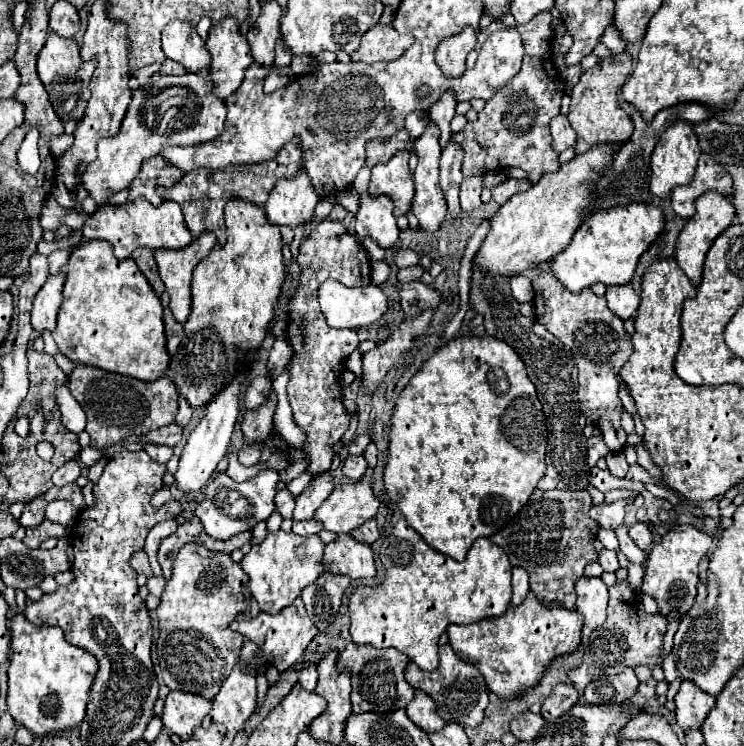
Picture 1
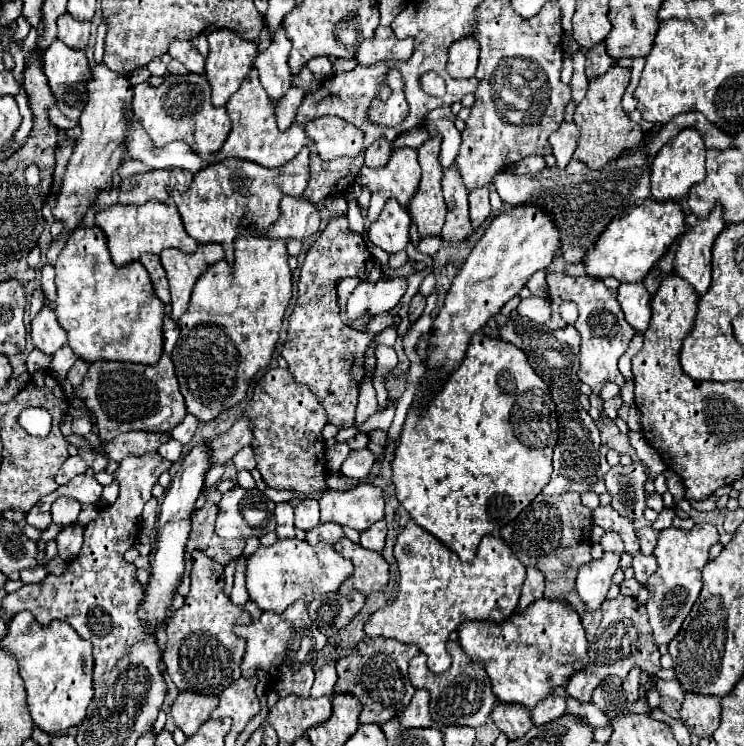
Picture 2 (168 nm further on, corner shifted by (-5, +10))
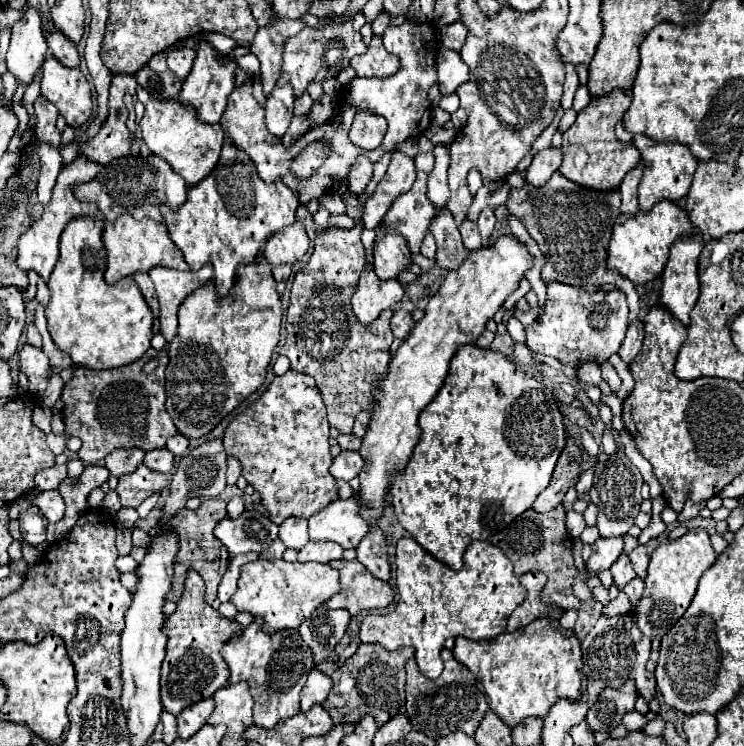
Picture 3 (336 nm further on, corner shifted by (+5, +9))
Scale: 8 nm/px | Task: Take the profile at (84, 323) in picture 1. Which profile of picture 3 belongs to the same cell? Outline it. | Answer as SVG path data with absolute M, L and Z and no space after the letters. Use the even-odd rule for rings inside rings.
M94 217L72 219L60 237L60 259L48 281L52 297L46 317L52 341L70 355L74 365L92 369L128 365L148 351L152 339L152 311L140 289L134 283L108 285L104 281L108 255L102 233L104 221Z

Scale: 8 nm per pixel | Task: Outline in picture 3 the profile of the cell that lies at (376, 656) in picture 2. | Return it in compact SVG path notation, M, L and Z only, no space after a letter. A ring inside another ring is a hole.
M362 643L346 663L342 663L334 675L332 675L332 691L322 703L322 707L330 713L334 723L356 723L362 715L372 715L376 719L376 725L382 727L392 717L398 715L398 711L404 707L406 695L404 695L404 679L406 661L414 657L412 647L402 647L398 651L386 651L378 645Z

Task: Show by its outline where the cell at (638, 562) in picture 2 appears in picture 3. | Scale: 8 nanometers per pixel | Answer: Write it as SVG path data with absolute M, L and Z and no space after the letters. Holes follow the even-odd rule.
M636 577L632 583L628 583L628 585L624 587L624 593L628 595L632 609L638 605L638 601L640 601L640 597L642 597L642 591L644 591L644 581L642 581L640 577Z

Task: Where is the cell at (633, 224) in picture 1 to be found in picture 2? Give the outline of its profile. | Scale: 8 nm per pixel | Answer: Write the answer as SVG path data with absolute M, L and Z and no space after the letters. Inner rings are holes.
M646 198L644 204L634 204L630 210L614 218L604 232L596 238L592 248L584 256L586 276L606 278L612 276L618 282L640 282L650 272L654 262L668 250L676 236L684 232L684 212L672 200L658 202L654 198Z

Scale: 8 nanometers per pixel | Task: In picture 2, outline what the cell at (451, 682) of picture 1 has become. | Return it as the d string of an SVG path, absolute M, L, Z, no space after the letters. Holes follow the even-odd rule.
M448 642L448 652L452 656L452 666L442 672L442 674L434 674L428 670L426 666L426 654L418 654L410 660L410 670L408 670L408 678L412 682L414 688L426 688L430 690L430 710L434 716L434 724L438 726L482 726L486 722L486 718L490 716L494 704L496 704L496 696L490 688L490 680L486 676L486 670L480 662L472 662L466 652L462 650L460 642Z

